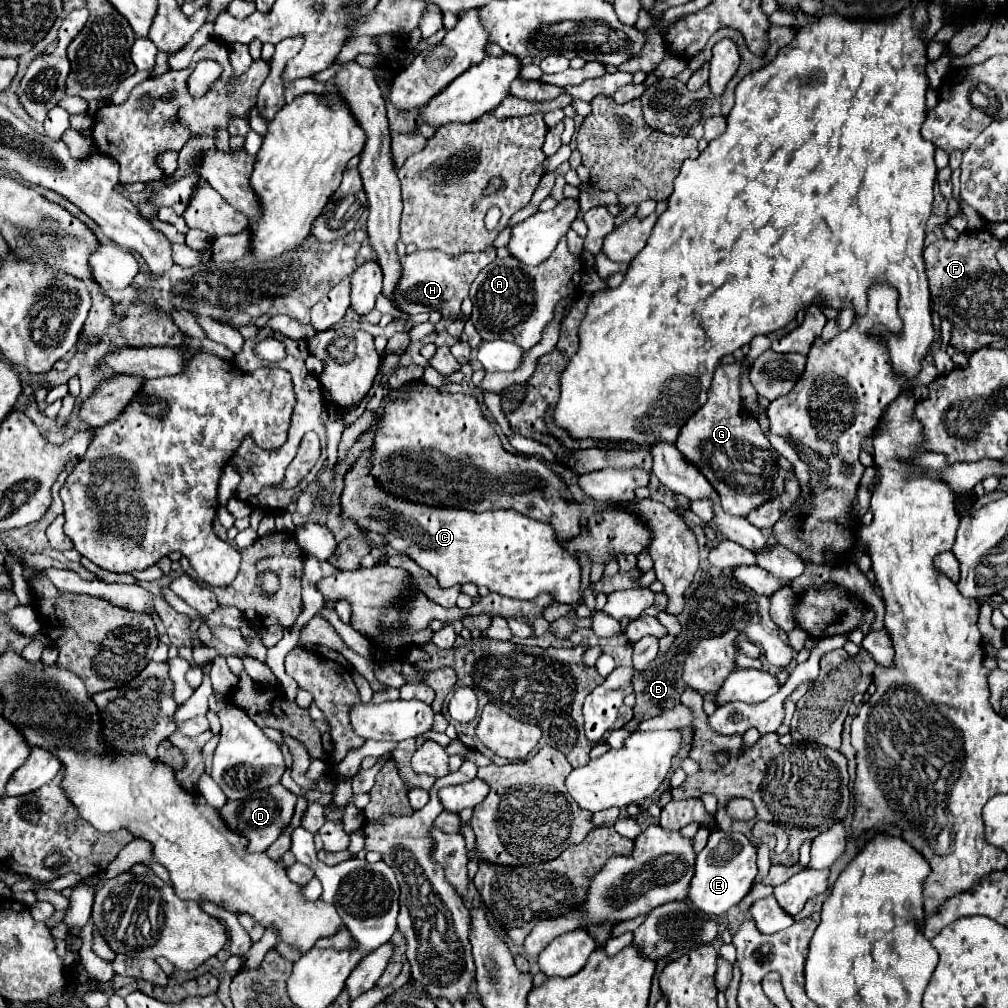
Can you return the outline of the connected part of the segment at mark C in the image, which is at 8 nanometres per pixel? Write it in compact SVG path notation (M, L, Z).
M365 449L345 475L345 489L341 493L343 521L383 535L389 547L409 555L437 577L441 587L475 583L513 599L535 599L539 593L551 593L559 603L577 601L581 567L575 557L563 551L561 543L555 543L555 531L547 523L527 519L517 511L473 513L411 503L383 489L371 475L371 459L373 451Z

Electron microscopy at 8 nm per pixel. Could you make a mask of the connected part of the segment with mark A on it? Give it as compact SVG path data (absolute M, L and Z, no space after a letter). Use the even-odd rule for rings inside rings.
M561 239L551 257L539 265L525 265L515 257L495 259L481 269L471 285L469 299L473 301L473 313L469 319L483 341L503 339L531 349L541 341L545 327L553 321L557 303L569 301L567 309L571 311L577 293L581 293L583 271L581 257L569 251L565 239Z

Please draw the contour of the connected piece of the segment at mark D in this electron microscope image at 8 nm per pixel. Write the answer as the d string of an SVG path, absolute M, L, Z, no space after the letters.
M275 785L275 787L265 789L263 793L257 791L249 797L245 797L245 799L227 801L219 809L219 815L227 823L227 827L231 827L233 833L243 835L249 841L249 845L247 845L249 853L263 853L279 837L281 829L289 825L289 821L293 817L293 811L295 811L295 801L297 801L297 795L293 795L283 785Z

